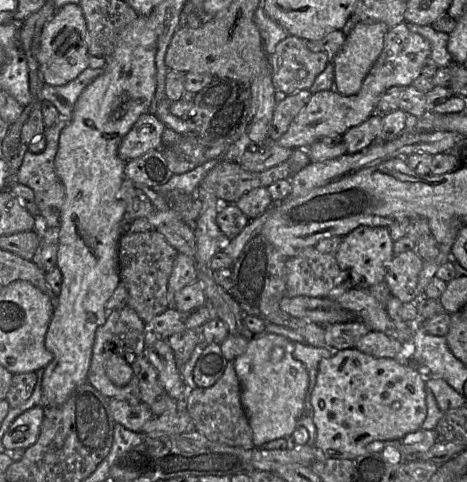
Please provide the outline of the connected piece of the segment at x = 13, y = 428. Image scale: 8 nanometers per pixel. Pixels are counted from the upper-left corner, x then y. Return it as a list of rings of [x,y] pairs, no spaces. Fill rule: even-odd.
[[[39,404],[20,414],[3,435],[2,444],[8,451],[32,446],[38,439],[44,419],[44,407]]]

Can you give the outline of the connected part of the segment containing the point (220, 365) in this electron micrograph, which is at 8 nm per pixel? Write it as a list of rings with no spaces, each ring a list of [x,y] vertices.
[[[219,344],[206,345],[193,369],[196,385],[199,388],[213,386],[224,373],[227,364],[228,360],[223,355]]]

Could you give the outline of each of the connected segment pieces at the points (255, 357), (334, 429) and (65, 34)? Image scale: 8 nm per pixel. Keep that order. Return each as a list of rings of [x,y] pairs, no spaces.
[[[265,332],[249,340],[245,352],[233,361],[240,383],[241,404],[256,448],[275,439],[286,439],[297,428],[303,415],[309,376],[304,364],[293,356],[293,351],[291,340]]]
[[[358,349],[335,351],[318,365],[316,384],[311,394],[313,421],[316,426],[315,448],[320,458],[355,460],[373,443],[399,440],[421,428],[426,415],[426,377],[415,366],[406,366],[397,359],[374,357]]]
[[[69,3],[57,9],[42,30],[37,61],[45,84],[62,86],[88,67],[88,34],[79,4]]]

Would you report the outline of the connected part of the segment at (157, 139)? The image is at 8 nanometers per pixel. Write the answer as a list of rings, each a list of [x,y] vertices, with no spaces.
[[[152,113],[141,115],[123,137],[118,156],[127,162],[138,158],[150,150],[162,147],[162,134],[166,126]]]

